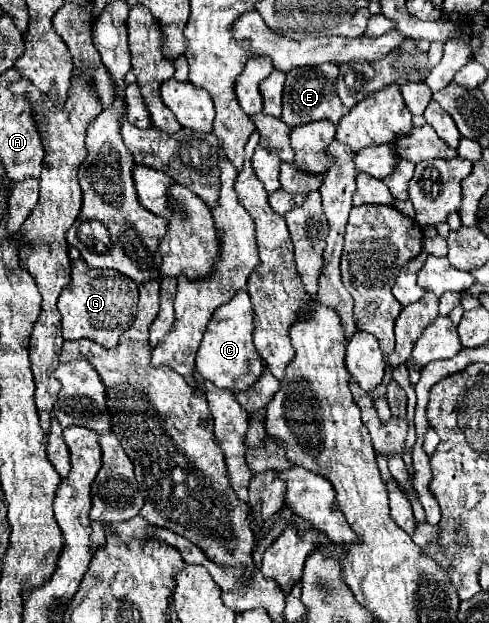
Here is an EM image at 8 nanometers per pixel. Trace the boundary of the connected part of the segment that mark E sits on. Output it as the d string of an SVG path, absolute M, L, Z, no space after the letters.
M325 62L315 68L307 66L299 70L289 70L285 88L283 88L283 118L281 120L289 124L291 128L307 124L307 122L315 122L315 120L329 120L337 126L337 122L349 112L337 98L337 92L333 88L337 82L337 76L339 76L339 68L331 62Z

